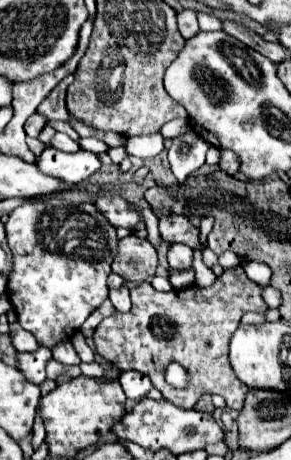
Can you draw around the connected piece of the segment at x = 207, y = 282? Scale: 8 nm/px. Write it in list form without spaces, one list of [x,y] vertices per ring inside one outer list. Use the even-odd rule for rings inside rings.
[[[196,249],[194,252],[193,269],[195,271],[194,284],[200,287],[209,287],[215,281],[215,274],[211,269],[207,268],[202,260],[203,250]]]

